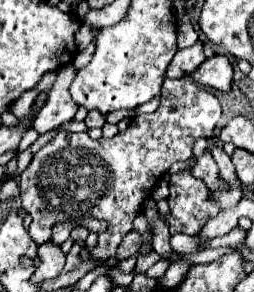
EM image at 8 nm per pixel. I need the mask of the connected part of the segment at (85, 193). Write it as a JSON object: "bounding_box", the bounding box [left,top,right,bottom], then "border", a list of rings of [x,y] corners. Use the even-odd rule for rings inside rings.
{"bounding_box":[21,78,221,260],"border":[[[177,78],[165,80],[161,106],[153,114],[135,116],[127,130],[113,138],[93,140],[87,132],[71,134],[59,130],[21,172],[23,210],[33,218],[29,234],[37,244],[51,240],[51,228],[63,220],[105,220],[109,228],[98,236],[97,245],[89,249],[98,260],[115,256],[123,236],[131,230],[133,218],[139,214],[143,196],[175,162],[191,158],[193,142],[199,136],[209,138],[221,116],[219,100],[199,84]]]}

